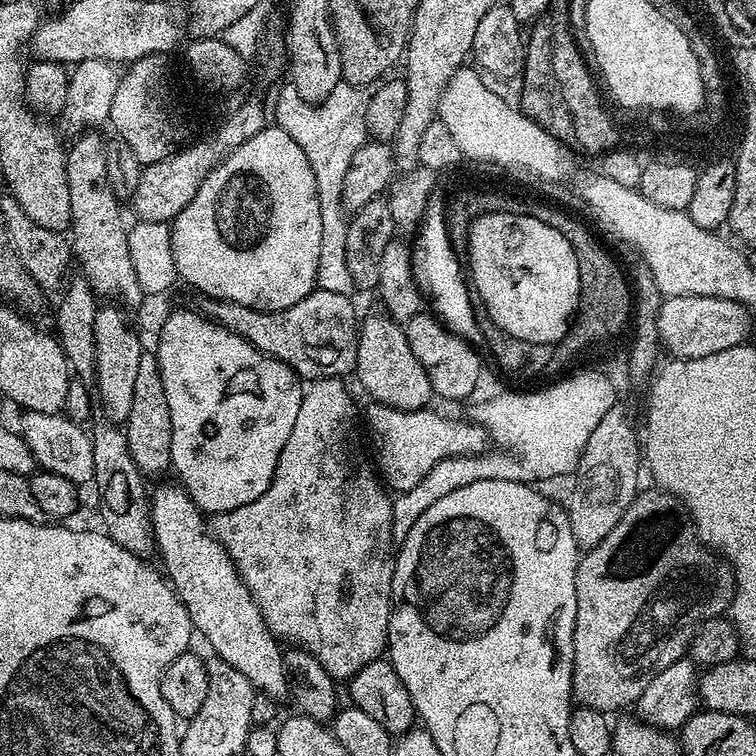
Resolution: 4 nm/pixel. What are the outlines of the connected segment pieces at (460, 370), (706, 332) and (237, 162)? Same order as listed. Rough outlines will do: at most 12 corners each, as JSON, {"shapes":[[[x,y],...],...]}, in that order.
{"shapes":[[[432,314],[404,333],[437,397],[480,384],[480,352]],[[730,298],[661,299],[665,353],[706,358],[745,343],[753,313]],[[242,142],[171,221],[176,274],[260,312],[316,287],[314,170]]]}

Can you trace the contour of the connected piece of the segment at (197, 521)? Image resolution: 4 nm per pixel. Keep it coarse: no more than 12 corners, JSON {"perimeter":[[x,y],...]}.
{"perimeter":[[183,487],[151,493],[154,548],[192,627],[261,696],[281,641]]}

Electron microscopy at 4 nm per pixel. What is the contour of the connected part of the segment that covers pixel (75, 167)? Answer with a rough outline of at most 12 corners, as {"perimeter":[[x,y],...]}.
{"perimeter":[[96,130],[66,148],[70,243],[97,297],[145,299]]}

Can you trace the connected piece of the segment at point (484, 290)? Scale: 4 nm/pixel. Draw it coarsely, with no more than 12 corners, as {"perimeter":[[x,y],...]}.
{"perimeter":[[539,215],[472,221],[466,268],[506,334],[560,343],[575,251]]}

